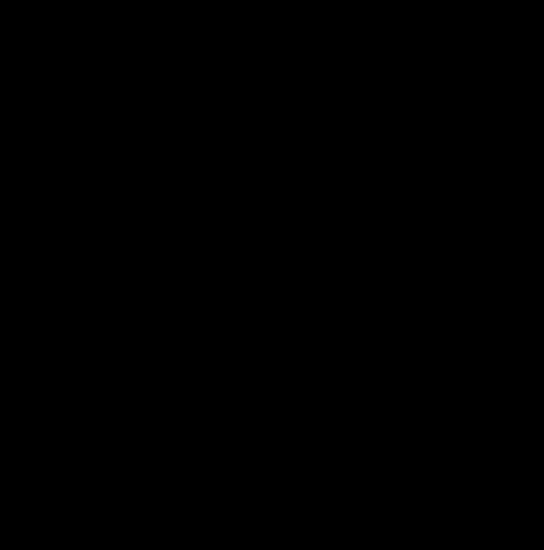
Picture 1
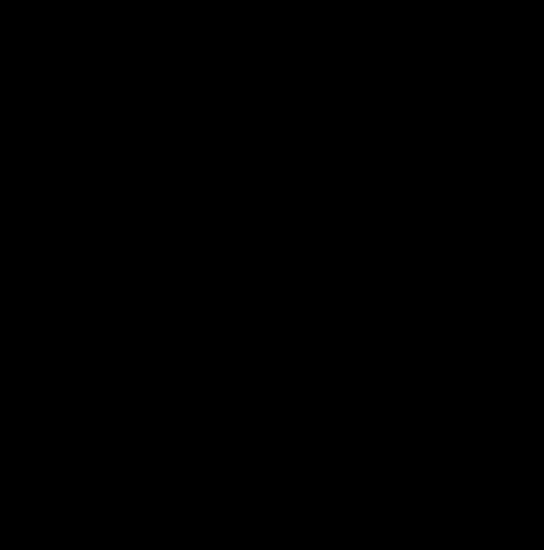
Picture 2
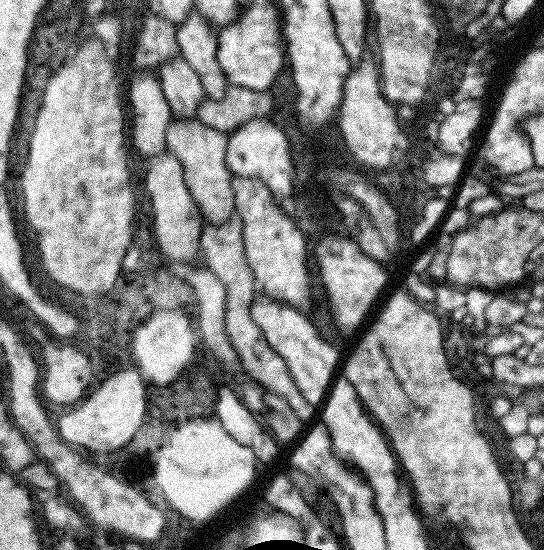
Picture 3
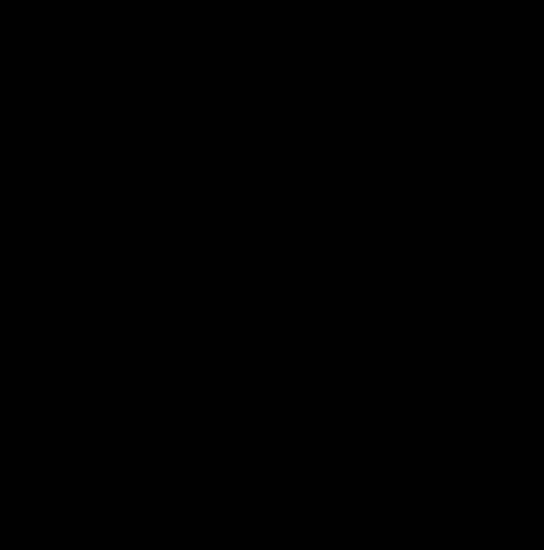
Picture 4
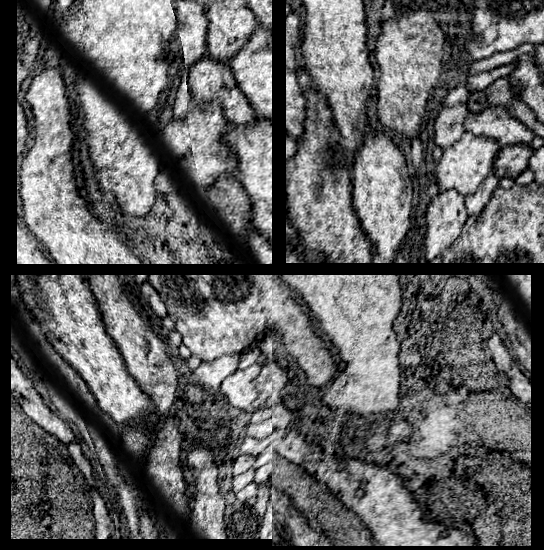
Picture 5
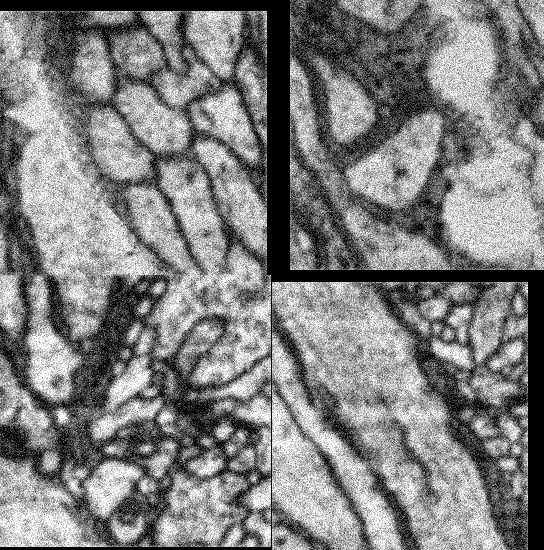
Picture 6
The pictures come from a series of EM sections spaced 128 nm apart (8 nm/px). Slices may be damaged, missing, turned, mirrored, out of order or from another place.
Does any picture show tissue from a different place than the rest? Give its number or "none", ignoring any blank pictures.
none

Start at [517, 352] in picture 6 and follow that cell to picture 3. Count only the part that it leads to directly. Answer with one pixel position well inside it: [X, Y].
[507, 344]

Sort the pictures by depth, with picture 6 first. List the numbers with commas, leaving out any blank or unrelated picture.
6, 3, 5

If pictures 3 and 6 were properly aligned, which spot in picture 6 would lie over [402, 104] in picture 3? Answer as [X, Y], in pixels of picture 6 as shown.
[96, 356]

